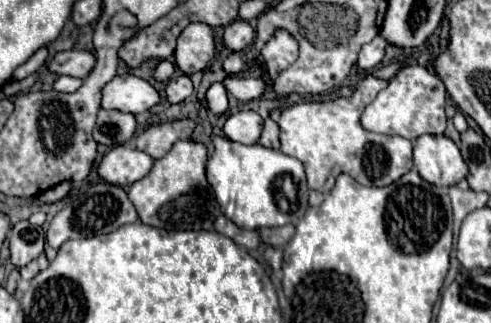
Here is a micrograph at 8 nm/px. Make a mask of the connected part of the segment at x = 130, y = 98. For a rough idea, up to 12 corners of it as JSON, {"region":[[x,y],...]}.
{"region":[[127,73],[103,87],[103,109],[143,113],[159,103],[151,83]]}

